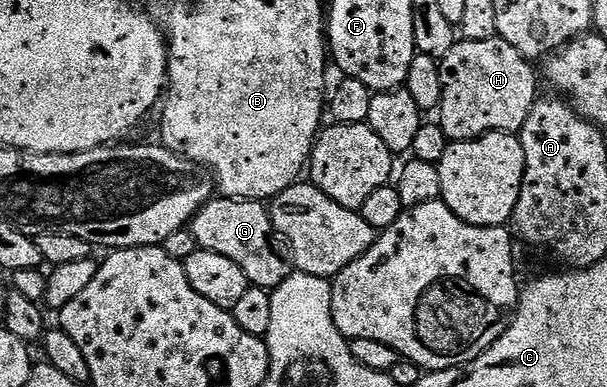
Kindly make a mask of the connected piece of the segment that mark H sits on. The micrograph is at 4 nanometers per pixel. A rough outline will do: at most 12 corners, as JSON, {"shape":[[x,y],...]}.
{"shape":[[498,35],[439,61],[448,142],[518,134],[532,62]]}

